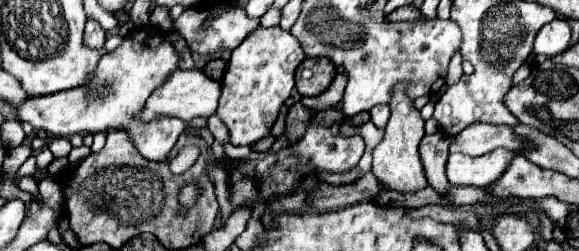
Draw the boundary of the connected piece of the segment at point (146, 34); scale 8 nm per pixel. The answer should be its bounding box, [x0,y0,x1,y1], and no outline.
[17,27,207,163]

